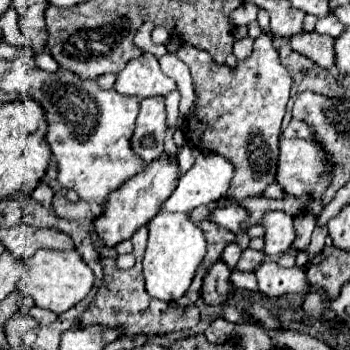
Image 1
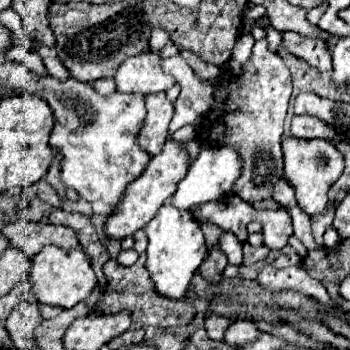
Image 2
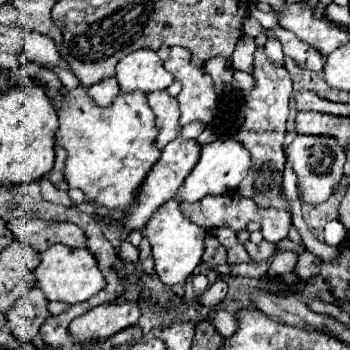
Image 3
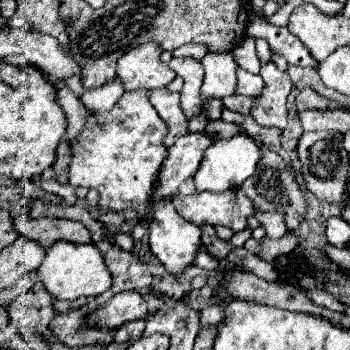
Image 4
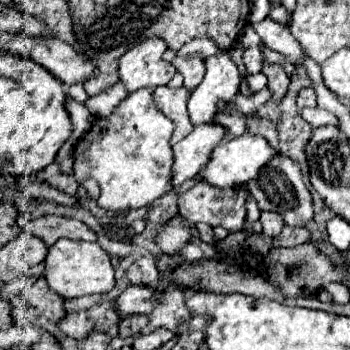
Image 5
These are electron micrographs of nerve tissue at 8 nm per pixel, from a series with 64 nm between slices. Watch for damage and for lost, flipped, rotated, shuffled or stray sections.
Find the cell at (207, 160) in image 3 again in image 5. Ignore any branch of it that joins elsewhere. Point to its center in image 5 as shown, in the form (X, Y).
(232, 163)

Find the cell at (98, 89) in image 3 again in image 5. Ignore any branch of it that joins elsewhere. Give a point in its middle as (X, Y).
(101, 105)

